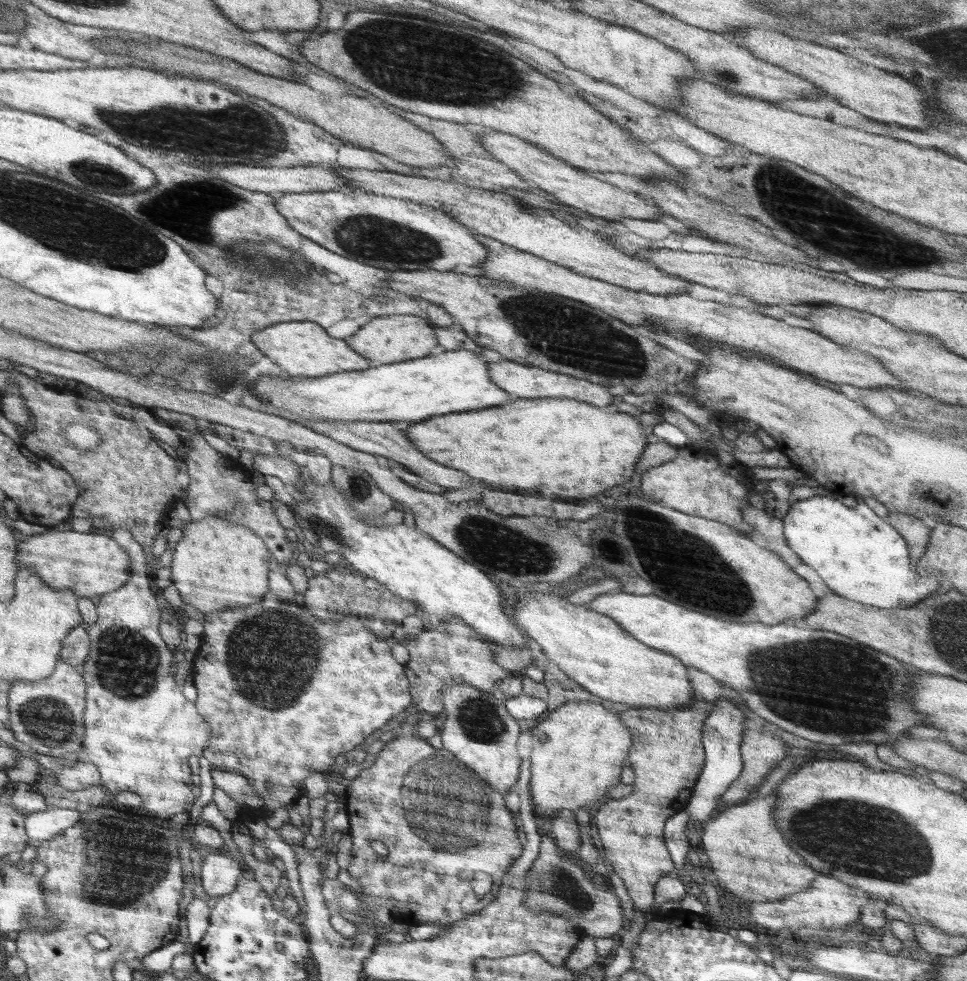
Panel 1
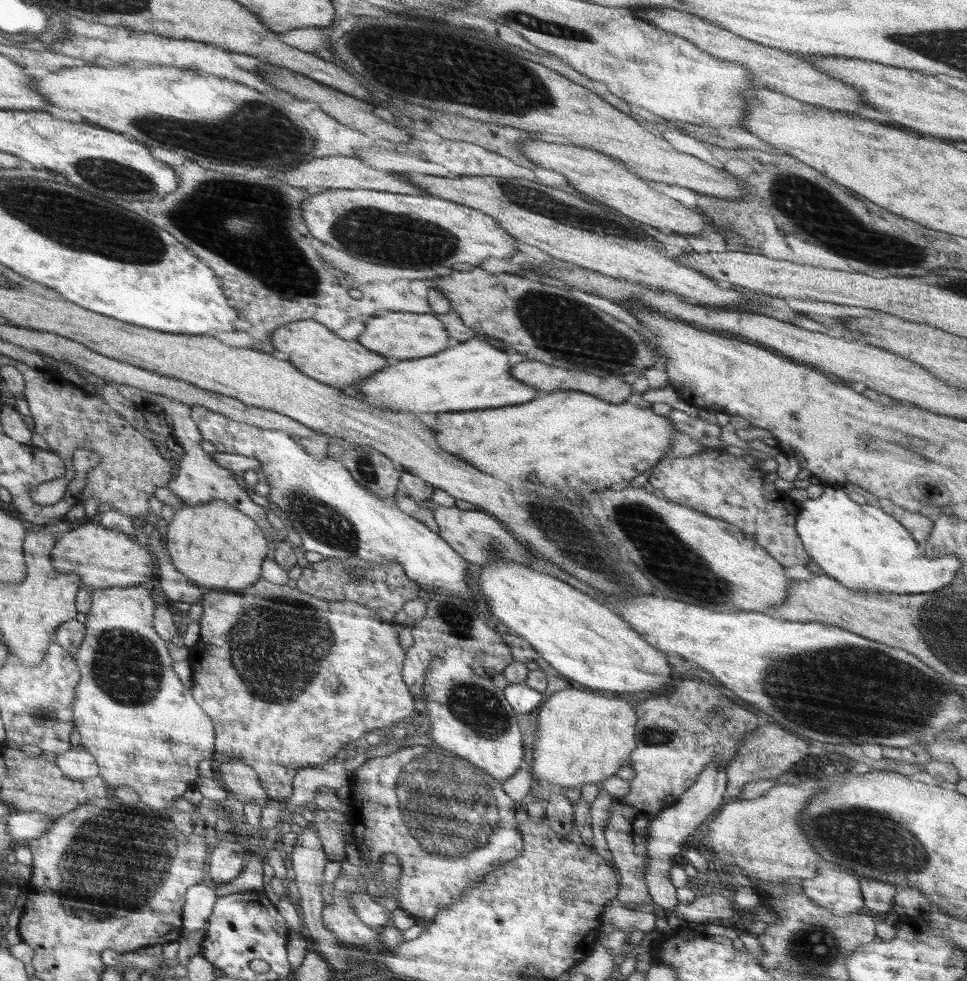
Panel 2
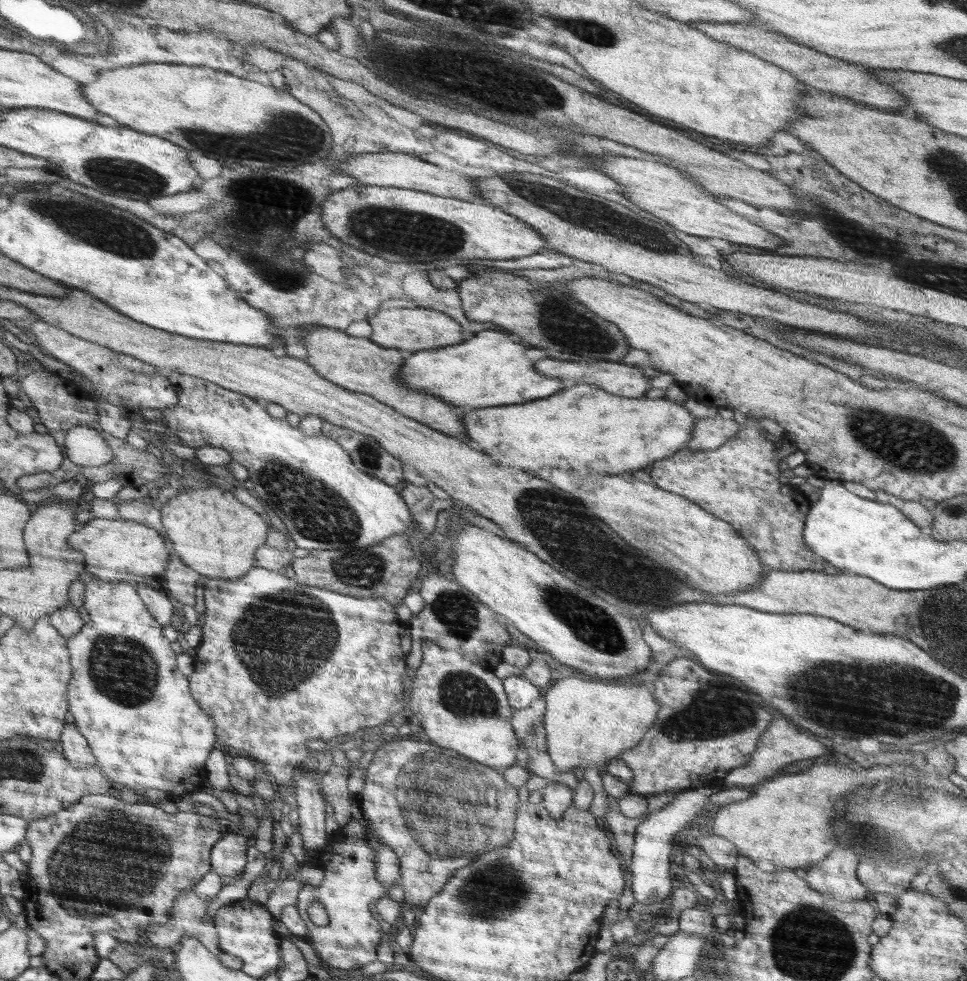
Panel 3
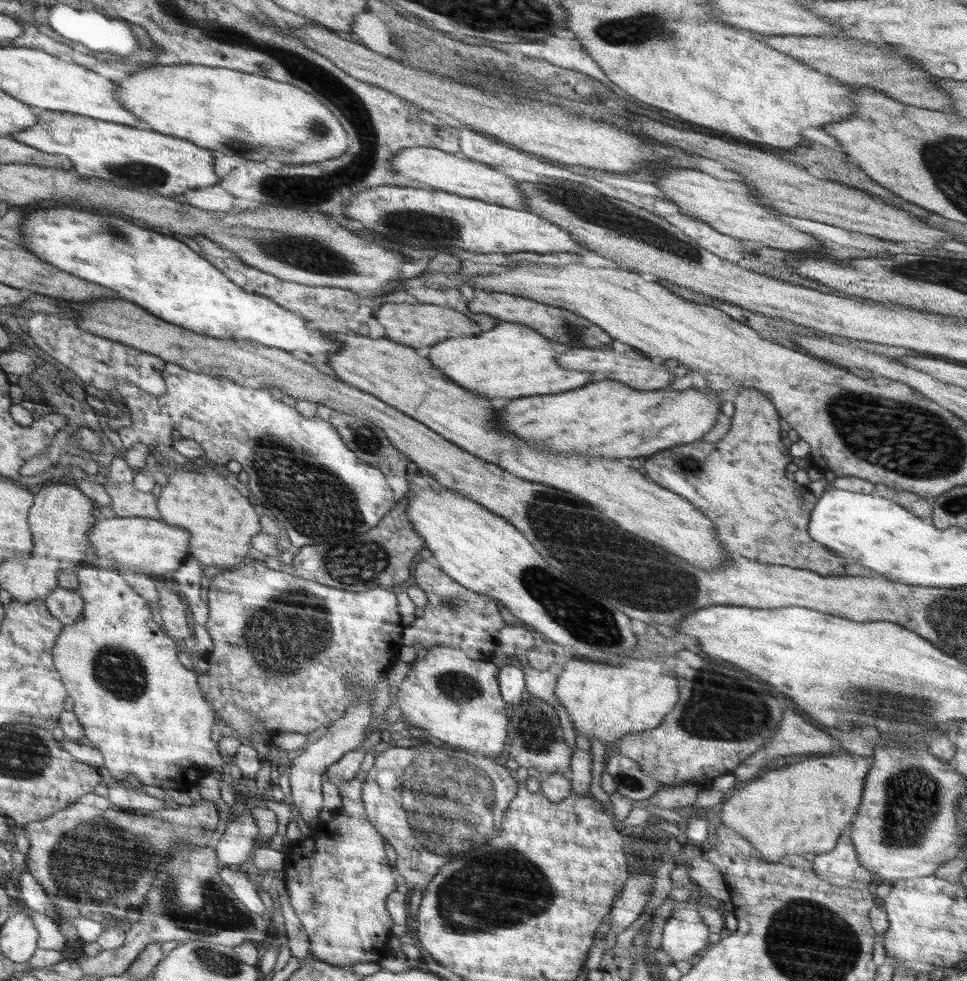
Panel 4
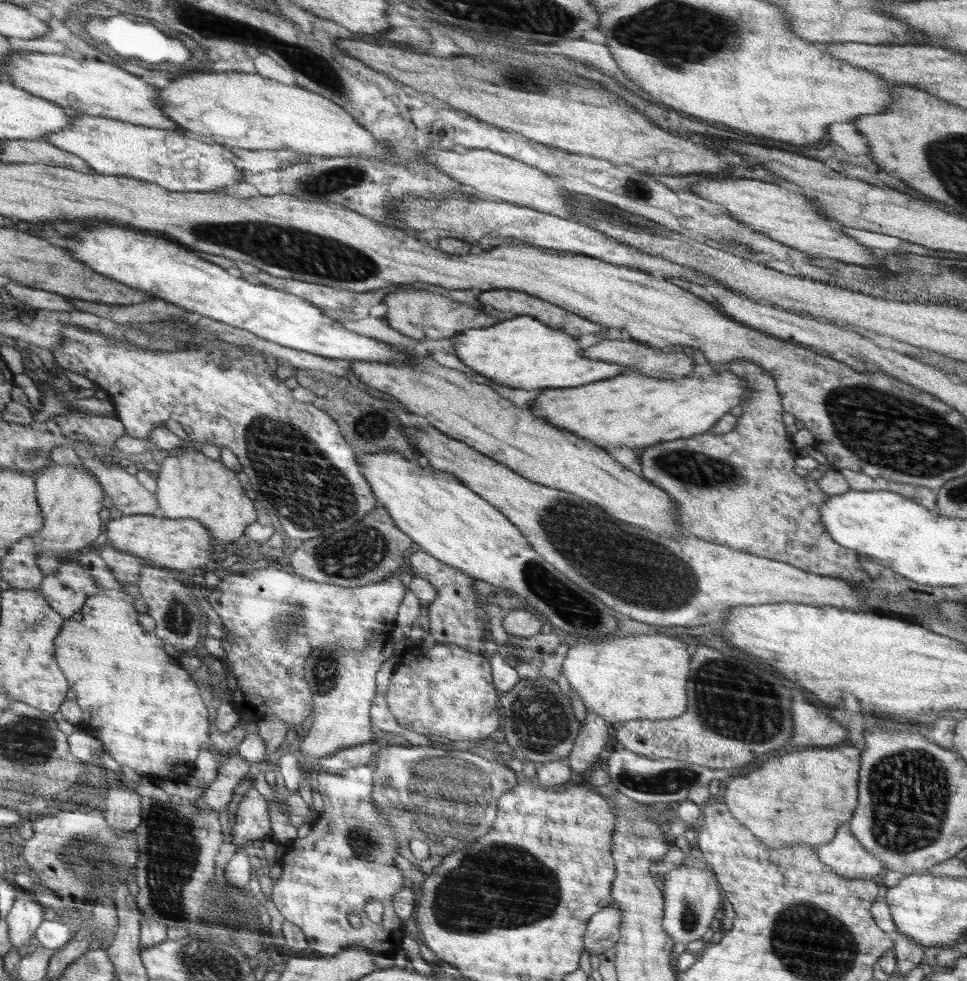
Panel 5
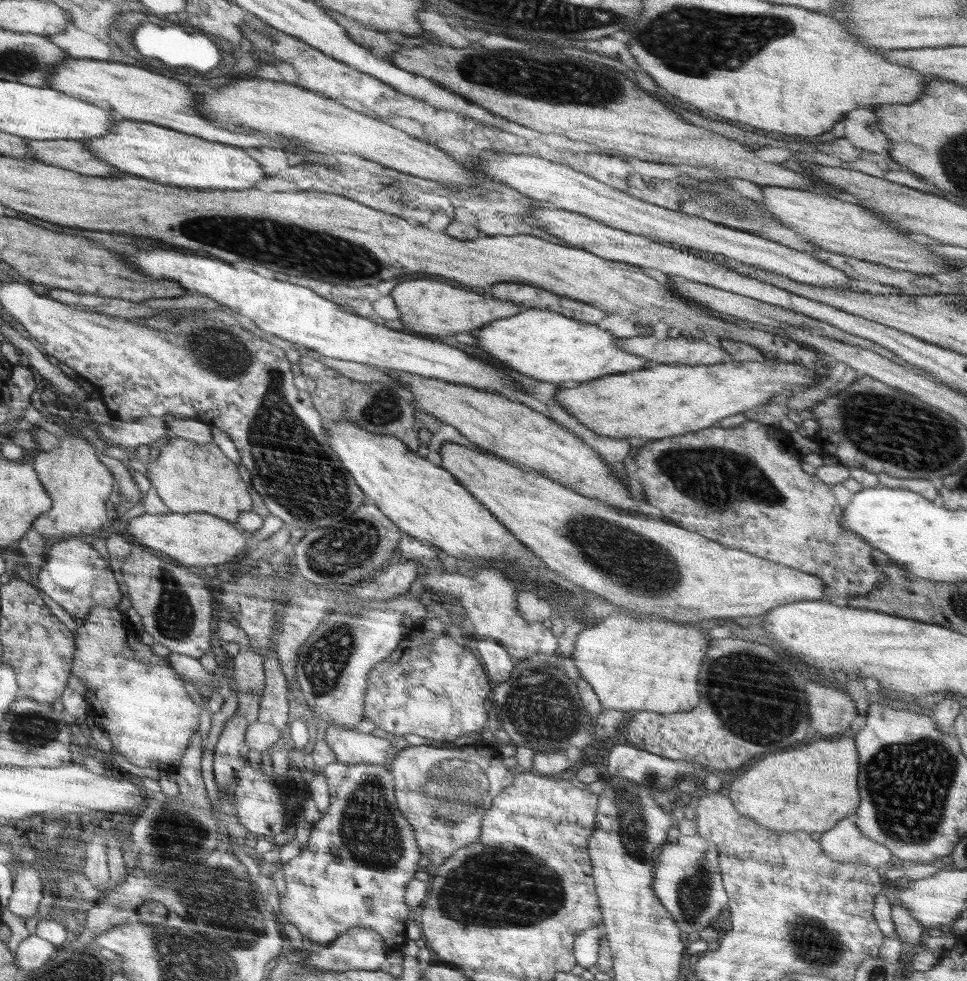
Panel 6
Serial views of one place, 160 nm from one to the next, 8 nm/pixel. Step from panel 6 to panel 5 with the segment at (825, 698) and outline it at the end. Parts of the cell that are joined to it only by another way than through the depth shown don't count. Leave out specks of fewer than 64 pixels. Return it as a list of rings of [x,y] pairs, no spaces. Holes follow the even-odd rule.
[[[798,694],[792,702],[792,718],[794,730],[800,732],[792,734],[790,746],[841,746],[849,736],[849,731],[838,720],[831,719],[802,694]]]

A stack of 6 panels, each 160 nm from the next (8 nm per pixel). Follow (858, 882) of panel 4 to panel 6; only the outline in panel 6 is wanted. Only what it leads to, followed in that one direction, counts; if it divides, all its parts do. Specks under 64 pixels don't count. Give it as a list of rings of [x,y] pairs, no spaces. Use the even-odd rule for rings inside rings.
[[[854,814],[836,823],[834,828],[822,833],[820,846],[836,862],[860,862],[882,870],[893,853],[885,846],[862,834],[855,823]]]

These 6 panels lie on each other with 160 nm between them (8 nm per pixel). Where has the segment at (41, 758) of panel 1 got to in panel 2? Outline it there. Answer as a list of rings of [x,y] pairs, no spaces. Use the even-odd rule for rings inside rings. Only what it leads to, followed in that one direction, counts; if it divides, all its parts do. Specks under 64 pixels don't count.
[[[82,746],[72,747],[72,750],[59,754],[55,763],[62,769],[64,776],[72,780],[84,780],[99,775],[94,756],[90,756]]]

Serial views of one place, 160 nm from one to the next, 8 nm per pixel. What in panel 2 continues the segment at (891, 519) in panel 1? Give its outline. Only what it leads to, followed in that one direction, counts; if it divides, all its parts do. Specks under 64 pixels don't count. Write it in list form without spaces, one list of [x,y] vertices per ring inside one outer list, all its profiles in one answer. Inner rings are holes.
[[[879,498],[878,504],[880,504],[879,507],[884,510],[884,513],[894,517],[910,532],[910,535],[920,547],[924,546],[924,543],[930,537],[934,524],[929,517],[921,513],[912,513],[909,510],[904,510],[904,508],[896,506],[887,498]]]

